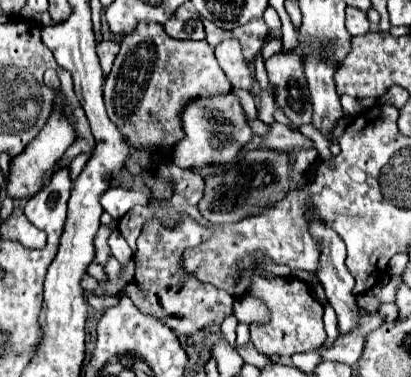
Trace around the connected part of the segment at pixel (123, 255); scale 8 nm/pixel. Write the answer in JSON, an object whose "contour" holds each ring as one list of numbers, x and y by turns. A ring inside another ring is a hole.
{"contour":[[115,230,109,237,108,244,111,248,112,255,121,264,127,264,133,252,121,233]]}

